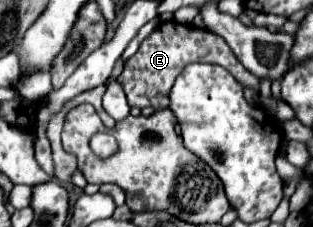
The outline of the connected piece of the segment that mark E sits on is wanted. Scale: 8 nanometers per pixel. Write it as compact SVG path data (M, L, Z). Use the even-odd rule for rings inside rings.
M162 22L160 26L156 26L156 30L140 44L138 52L124 64L124 72L118 76L118 82L124 86L131 107L154 106L158 110L164 110L168 108L168 92L176 76L190 62L210 62L224 66L232 76L238 78L240 84L258 90L258 78L246 72L242 64L238 64L238 58L234 56L234 52L230 52L230 46L220 36L214 36L212 32L198 30L194 26L186 26L180 22Z

